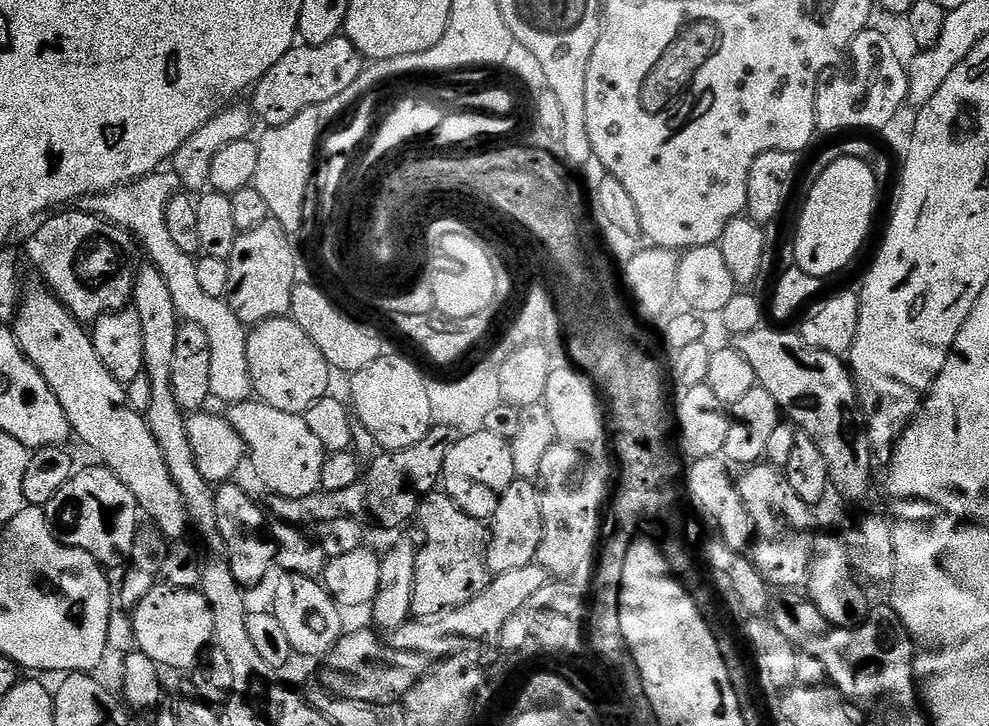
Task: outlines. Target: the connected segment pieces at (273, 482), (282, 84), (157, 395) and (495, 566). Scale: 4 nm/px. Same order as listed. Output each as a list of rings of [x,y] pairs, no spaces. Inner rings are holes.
[[[249,398],[227,405],[226,418],[240,433],[247,459],[252,459],[252,468],[266,493],[300,499],[321,491],[326,453],[303,416],[286,414],[286,410],[274,410],[274,406],[266,406],[259,398]]]
[[[341,34],[322,46],[293,46],[270,70],[266,70],[263,78],[251,89],[251,111],[255,119],[268,128],[277,128],[290,118],[294,118],[307,108],[319,108],[321,104],[330,102],[330,98],[338,98],[342,90],[346,90],[353,82],[358,82],[358,74],[366,66],[366,61],[348,37]]]
[[[151,262],[145,263],[145,268],[144,265],[137,267],[130,304],[138,314],[138,322],[142,322],[143,375],[150,378],[151,391],[150,410],[146,413],[150,434],[154,434],[154,442],[158,442],[158,450],[162,450],[162,458],[166,460],[170,478],[174,478],[174,486],[178,486],[186,502],[194,532],[204,539],[204,544],[210,551],[218,552],[220,555],[224,552],[224,539],[218,530],[216,488],[213,481],[206,479],[202,470],[198,470],[198,462],[194,458],[194,450],[188,437],[186,414],[178,406],[170,382],[170,366],[174,362],[174,341],[178,339],[182,321],[176,314],[174,300],[170,295],[170,289],[166,286],[166,278],[162,278],[162,274]]]
[[[516,479],[502,494],[498,510],[486,524],[486,547],[484,560],[489,573],[501,576],[506,570],[520,570],[534,563],[538,546],[542,542],[542,506],[538,502],[538,490],[531,480]]]

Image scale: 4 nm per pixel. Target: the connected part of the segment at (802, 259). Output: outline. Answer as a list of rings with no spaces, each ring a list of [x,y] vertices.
[[[839,157],[823,171],[813,182],[796,224],[794,264],[806,274],[827,278],[842,271],[859,254],[872,228],[878,189],[870,166],[858,158]]]

